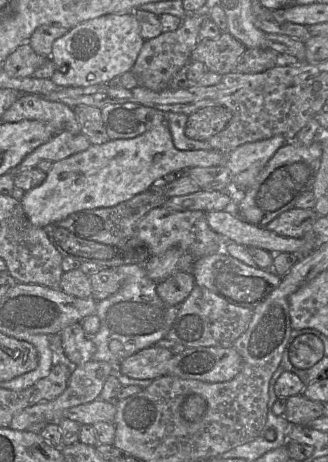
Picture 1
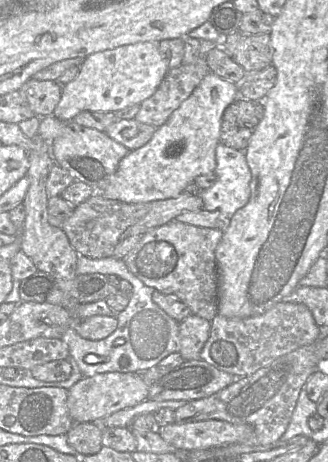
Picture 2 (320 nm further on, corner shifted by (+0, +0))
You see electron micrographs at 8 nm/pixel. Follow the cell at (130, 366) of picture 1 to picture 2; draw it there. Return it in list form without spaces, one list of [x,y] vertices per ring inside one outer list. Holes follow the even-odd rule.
[[[110,372],[82,377],[68,390],[67,407],[73,423],[97,423],[111,414],[148,399],[148,387],[141,373]]]

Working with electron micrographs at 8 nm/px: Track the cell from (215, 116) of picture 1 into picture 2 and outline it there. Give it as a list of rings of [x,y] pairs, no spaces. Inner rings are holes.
[[[237,97],[223,113],[220,143],[245,151],[263,112],[263,101]]]

